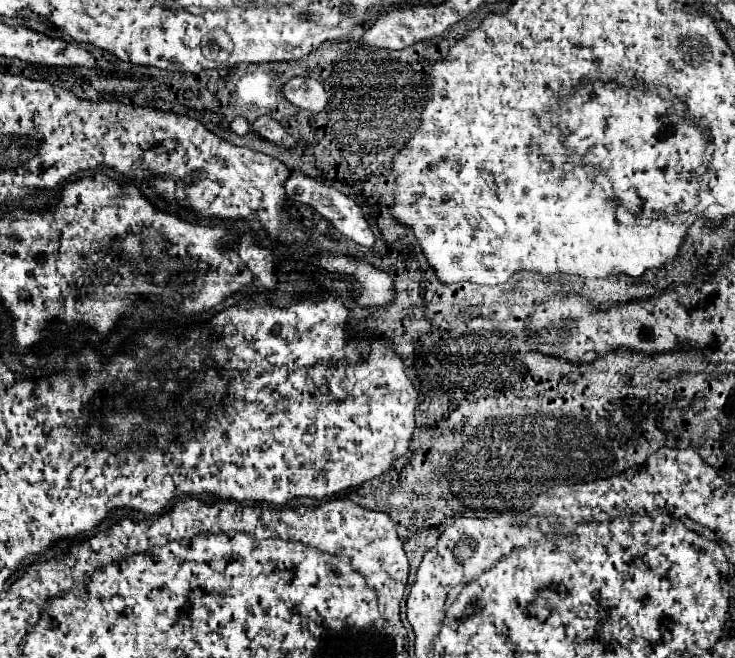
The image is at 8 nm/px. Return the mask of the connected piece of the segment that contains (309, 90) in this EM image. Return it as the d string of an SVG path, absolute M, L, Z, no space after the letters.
M293 78L283 86L283 96L297 108L309 112L321 112L327 102L327 94L317 80Z

